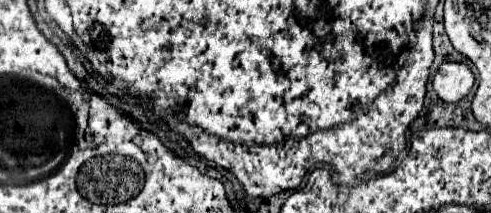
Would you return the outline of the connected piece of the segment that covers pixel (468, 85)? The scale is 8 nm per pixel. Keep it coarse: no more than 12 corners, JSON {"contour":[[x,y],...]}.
{"contour":[[463,62],[439,66],[433,88],[443,102],[459,102],[475,84]]}

